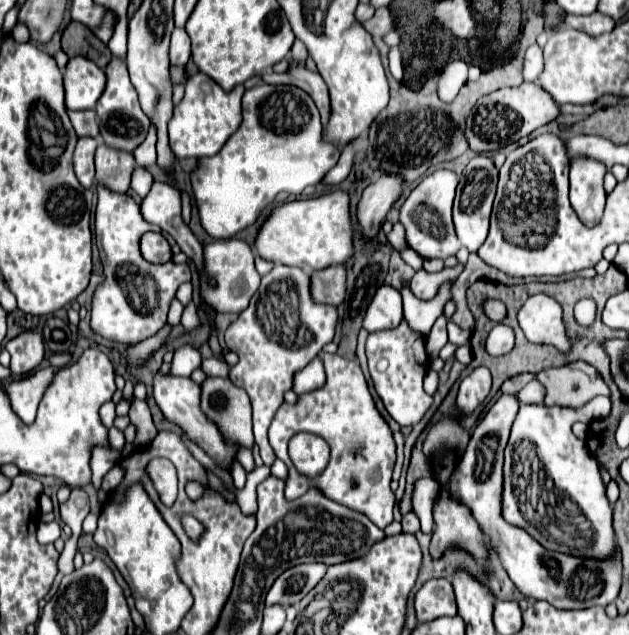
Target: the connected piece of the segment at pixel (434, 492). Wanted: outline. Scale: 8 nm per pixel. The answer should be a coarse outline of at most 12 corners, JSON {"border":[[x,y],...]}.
{"border":[[432,478],[414,486],[412,504],[422,532],[434,528],[434,502],[440,486]]}

